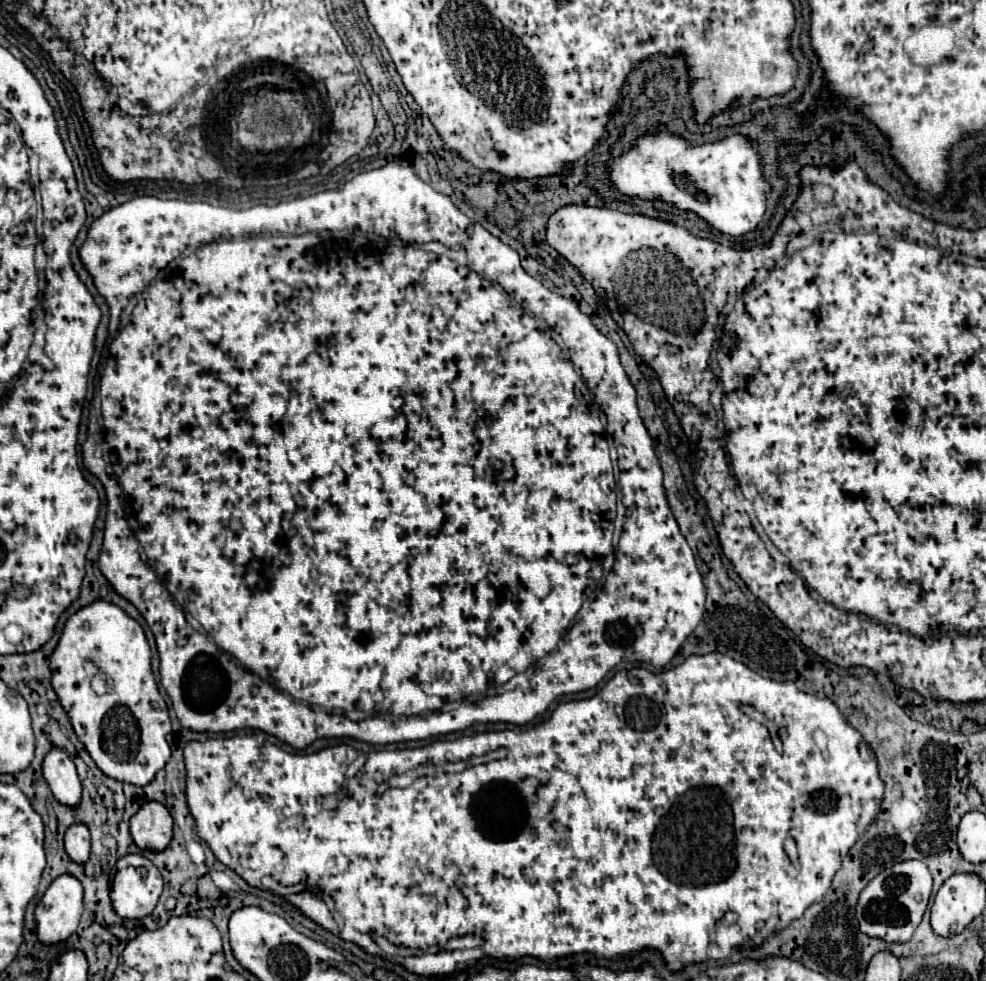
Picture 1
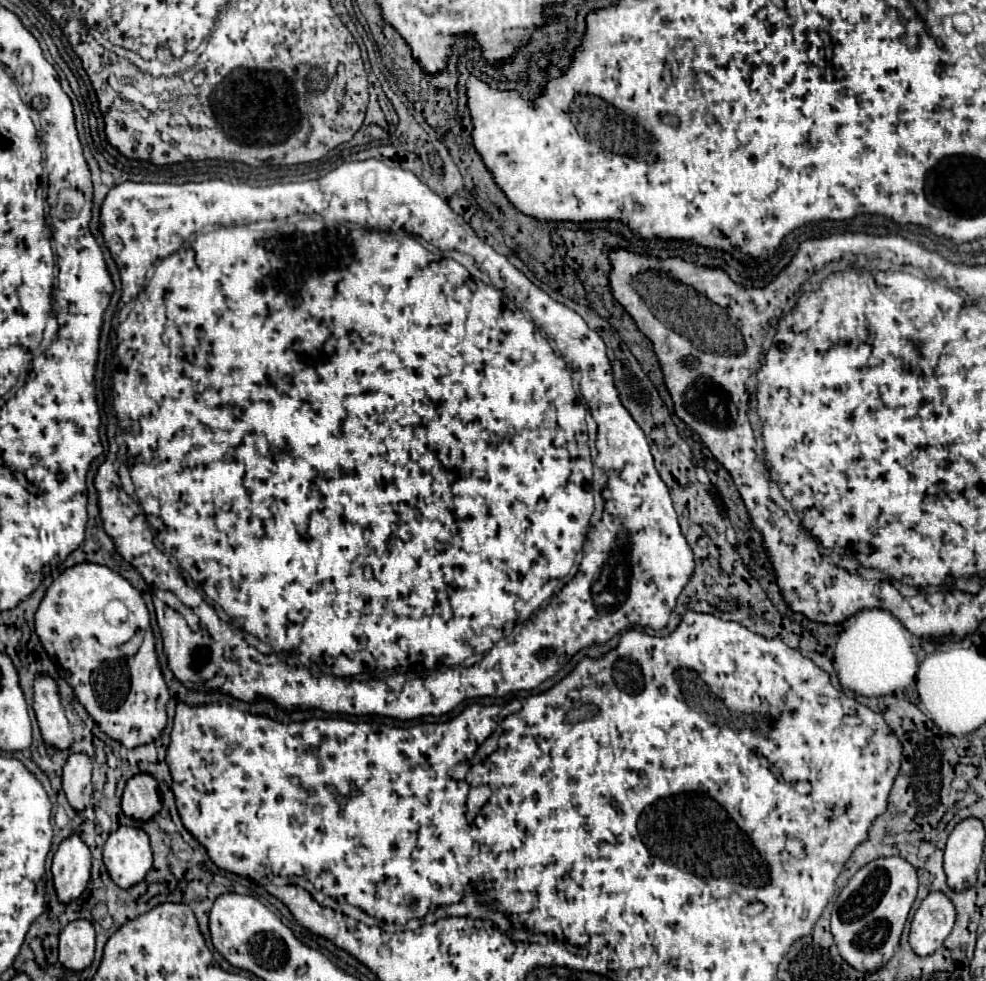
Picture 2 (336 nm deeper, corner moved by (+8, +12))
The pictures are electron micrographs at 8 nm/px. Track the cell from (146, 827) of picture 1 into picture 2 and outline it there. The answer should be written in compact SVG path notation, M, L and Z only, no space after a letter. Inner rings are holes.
M135 774L123 792L123 812L133 820L151 820L161 810L157 782L149 774Z

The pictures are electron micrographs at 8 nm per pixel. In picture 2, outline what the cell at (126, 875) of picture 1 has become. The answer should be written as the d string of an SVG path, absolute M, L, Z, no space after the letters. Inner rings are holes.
M119 826L103 846L103 862L113 882L121 888L139 884L153 866L149 836L135 826Z

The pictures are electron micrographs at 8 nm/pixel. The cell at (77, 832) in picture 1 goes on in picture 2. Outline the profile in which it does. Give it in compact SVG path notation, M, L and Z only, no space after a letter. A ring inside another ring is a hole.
M73 752L63 766L63 790L69 798L69 804L75 810L83 810L91 800L91 760L87 754Z

